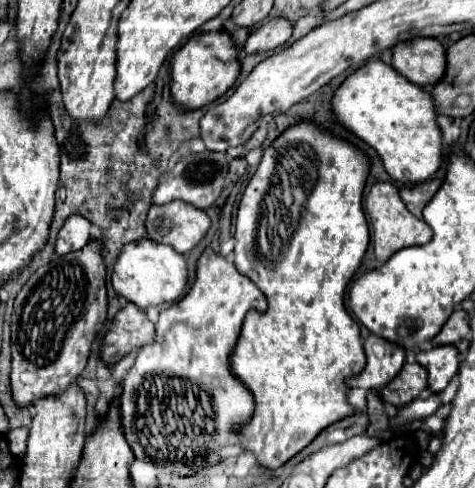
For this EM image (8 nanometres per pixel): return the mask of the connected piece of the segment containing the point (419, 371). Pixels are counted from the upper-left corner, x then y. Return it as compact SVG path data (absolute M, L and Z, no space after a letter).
M405 363L399 375L381 387L381 399L395 407L405 407L427 389L427 369L419 363Z

